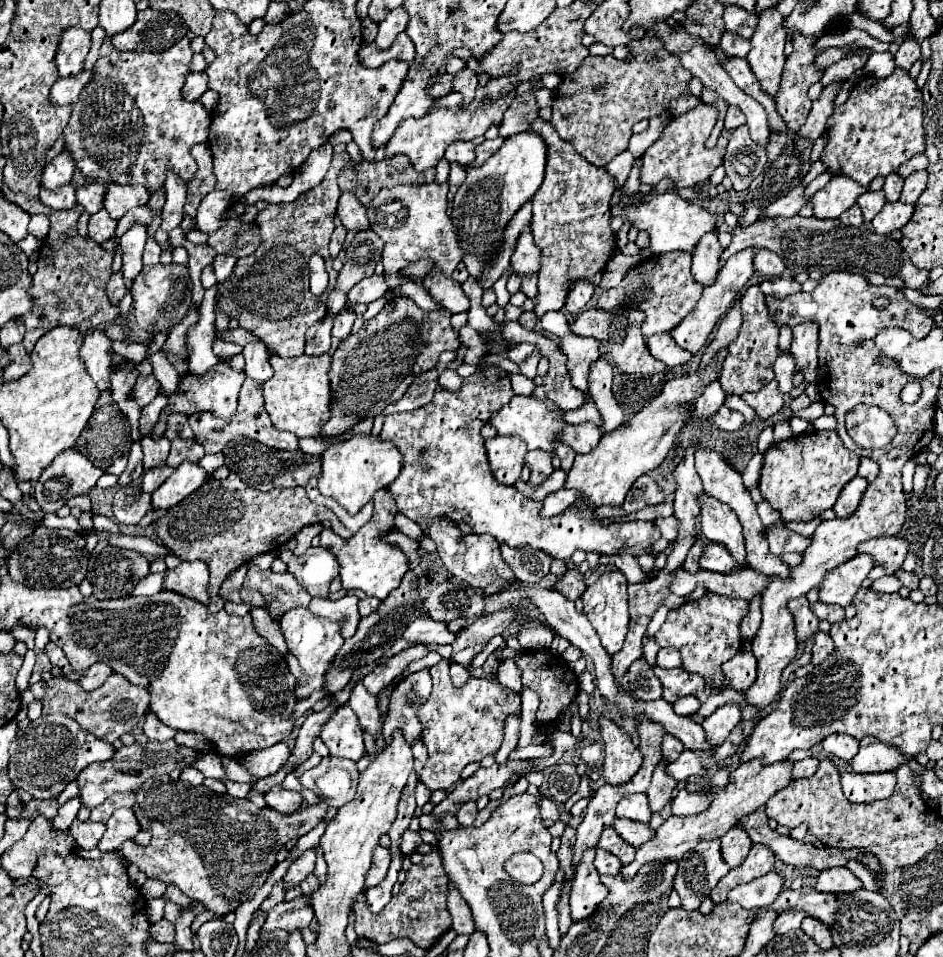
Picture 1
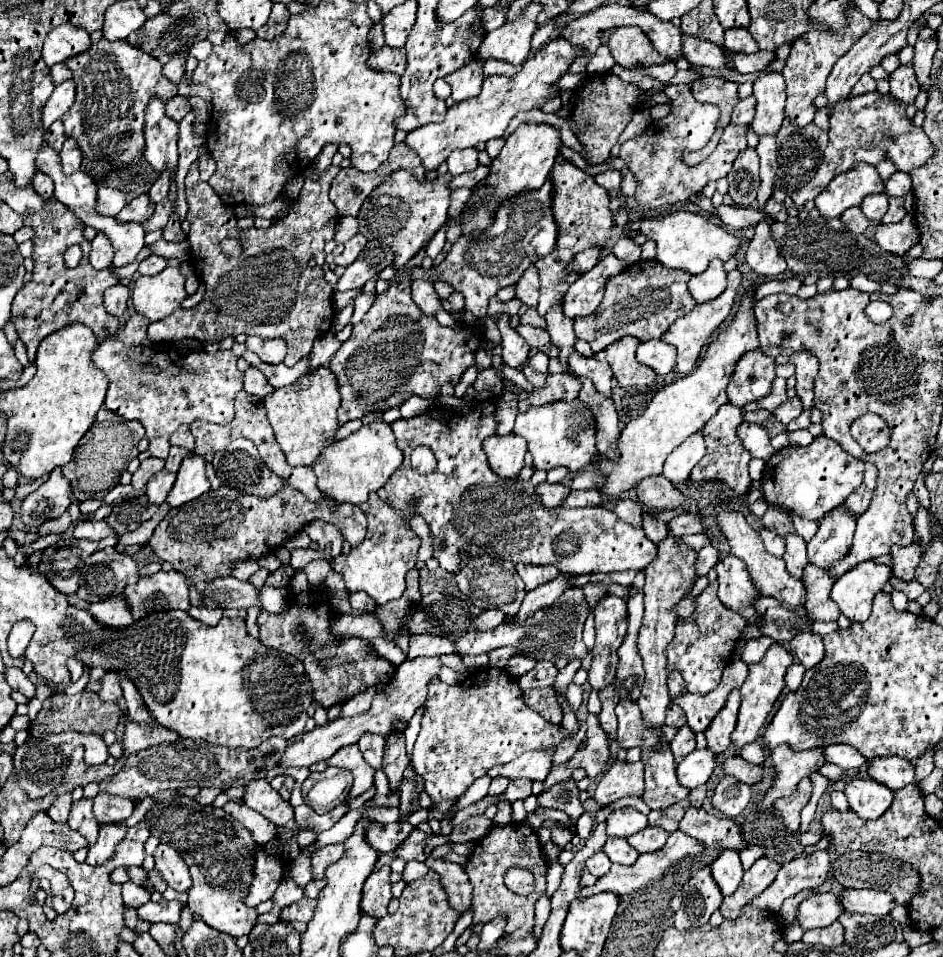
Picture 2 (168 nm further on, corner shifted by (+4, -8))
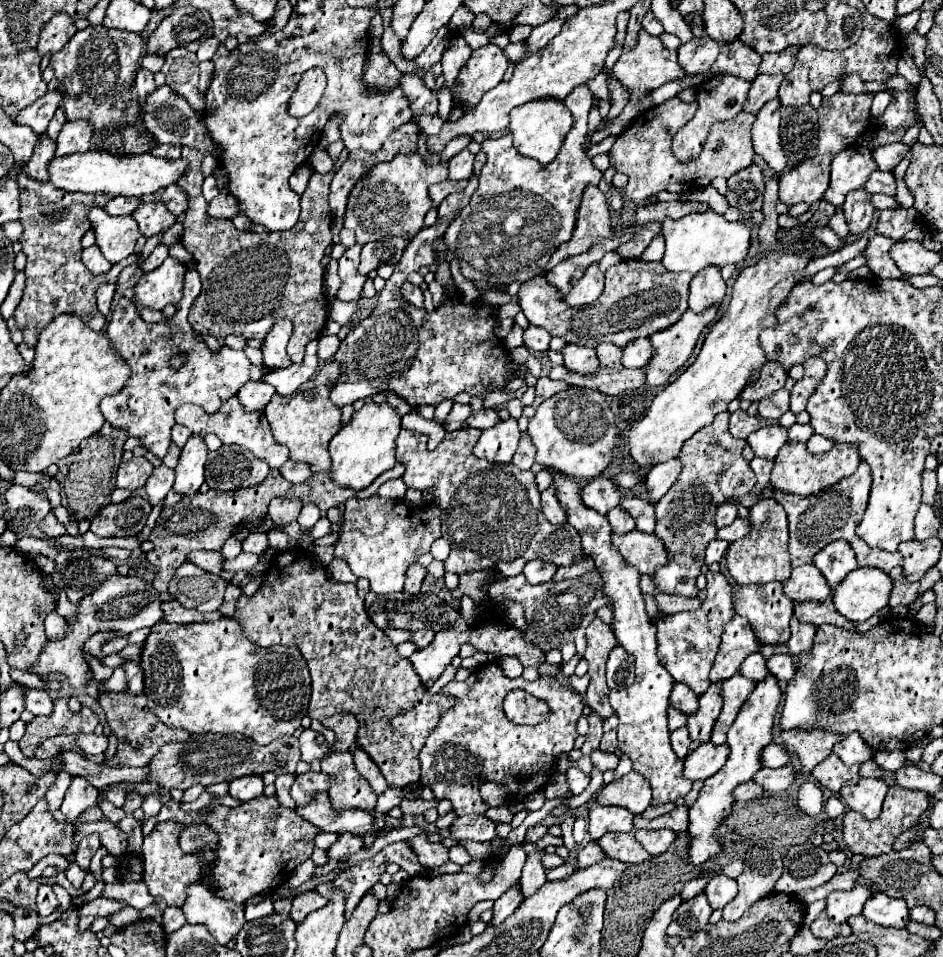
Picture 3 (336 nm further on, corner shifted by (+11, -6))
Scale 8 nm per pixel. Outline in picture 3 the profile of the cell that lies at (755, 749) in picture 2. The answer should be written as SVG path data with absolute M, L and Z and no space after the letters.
M772 743L764 749L762 759L764 759L764 767L786 767L792 761L790 753L782 745L776 745L776 743Z

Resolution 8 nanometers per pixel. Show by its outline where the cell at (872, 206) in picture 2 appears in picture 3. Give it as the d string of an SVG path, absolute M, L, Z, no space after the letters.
M872 195L872 203L876 209L898 209L900 207L896 197L890 197L890 195Z

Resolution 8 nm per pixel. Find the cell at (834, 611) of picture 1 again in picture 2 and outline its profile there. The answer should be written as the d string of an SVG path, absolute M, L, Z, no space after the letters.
M808 563L803 569L803 581L807 585L807 597L805 597L805 611L811 621L837 621L841 615L839 607L829 599L831 591L831 577L823 569Z

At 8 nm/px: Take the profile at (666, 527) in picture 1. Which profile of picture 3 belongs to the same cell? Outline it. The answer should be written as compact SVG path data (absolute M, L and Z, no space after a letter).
M626 495L620 501L620 507L624 507L626 513L636 521L636 529L642 533L652 533L654 531L654 505L640 497Z

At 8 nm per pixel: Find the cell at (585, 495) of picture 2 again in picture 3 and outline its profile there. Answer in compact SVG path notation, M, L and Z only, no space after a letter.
M600 475L592 479L588 485L584 485L582 499L584 499L584 505L590 505L592 509L606 515L612 507L620 503L620 489L612 483L612 479Z

